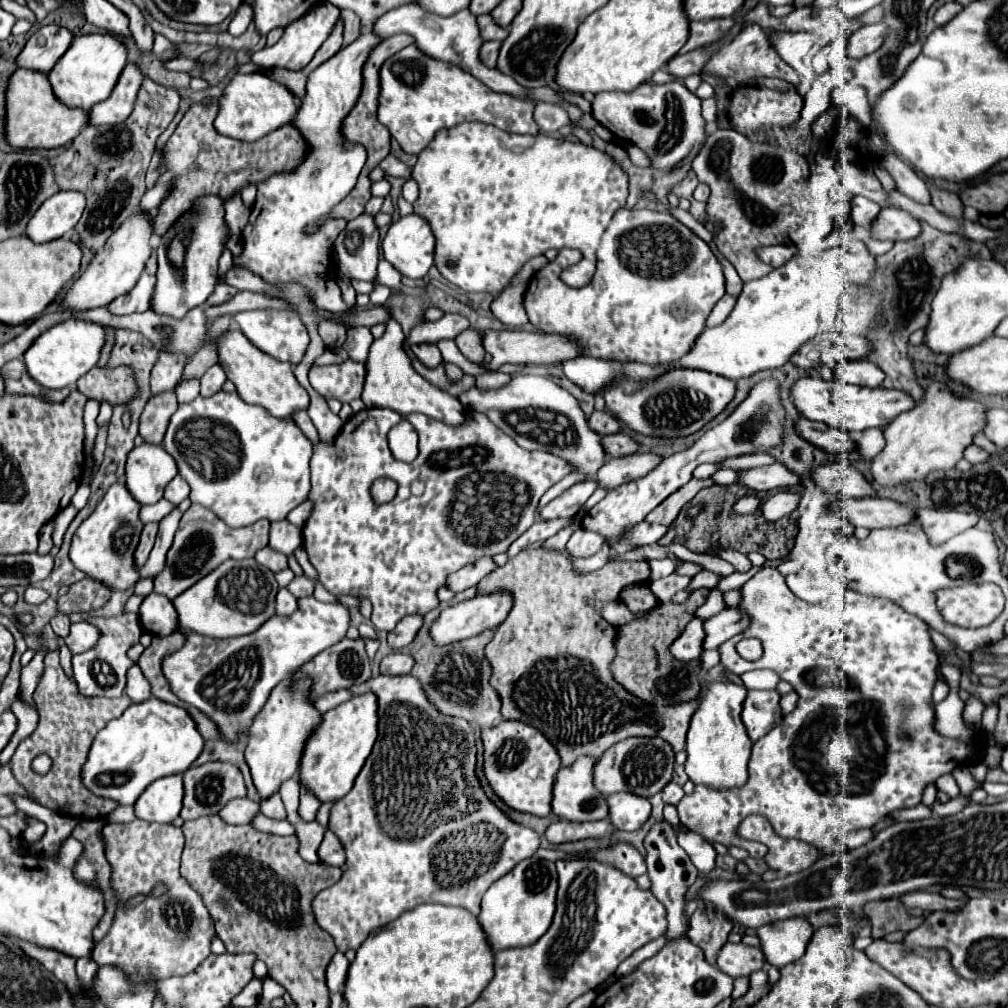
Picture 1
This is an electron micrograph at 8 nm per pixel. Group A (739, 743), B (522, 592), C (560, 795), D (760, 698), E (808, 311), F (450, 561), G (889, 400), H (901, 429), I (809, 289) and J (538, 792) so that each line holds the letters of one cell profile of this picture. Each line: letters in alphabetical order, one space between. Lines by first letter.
A
B
C
D
E I
F
G
H
J

